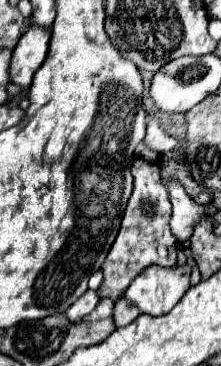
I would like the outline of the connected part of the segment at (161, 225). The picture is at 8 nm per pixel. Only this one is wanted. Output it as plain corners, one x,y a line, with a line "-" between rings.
136,158
132,164
132,176
134,176
134,192
128,200
122,226
104,264
100,266
100,270
104,272
104,280
98,288
100,298
112,298
112,300
122,298
128,284
150,264
158,264
158,266
176,264
176,256
178,256
176,238
168,226
172,204
170,204
168,190
160,182
160,168
158,164
150,164
142,158

